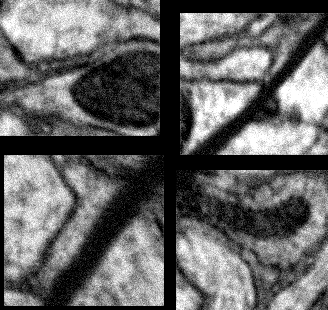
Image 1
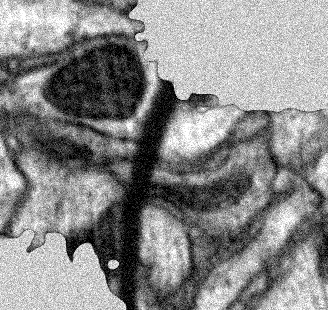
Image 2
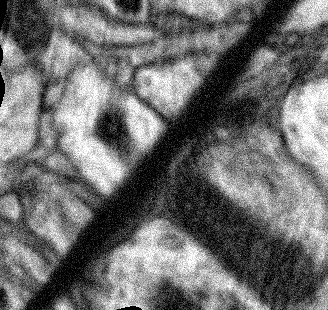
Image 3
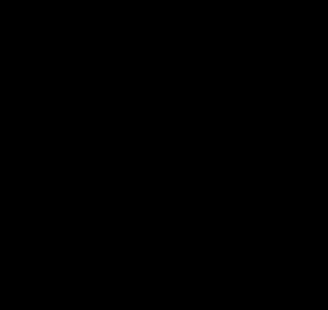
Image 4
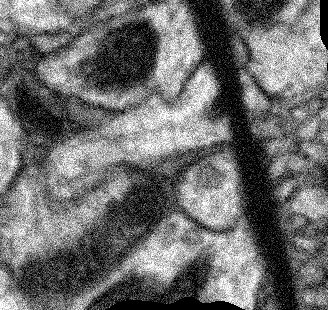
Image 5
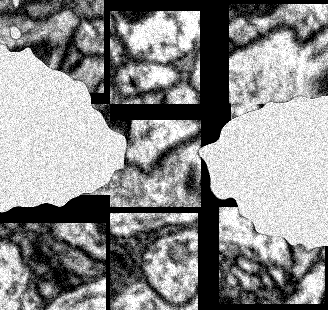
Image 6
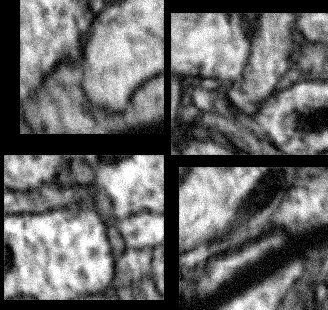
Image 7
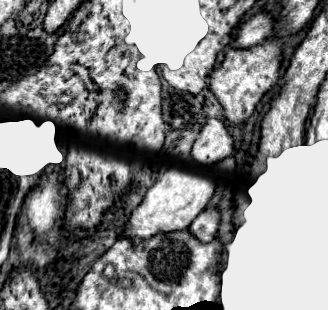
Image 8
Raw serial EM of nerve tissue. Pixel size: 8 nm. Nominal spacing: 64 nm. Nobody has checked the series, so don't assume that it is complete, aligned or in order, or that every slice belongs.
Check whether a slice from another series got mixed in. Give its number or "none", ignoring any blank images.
8

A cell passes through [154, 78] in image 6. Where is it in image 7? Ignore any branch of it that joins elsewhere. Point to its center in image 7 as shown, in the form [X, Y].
[145, 232]

